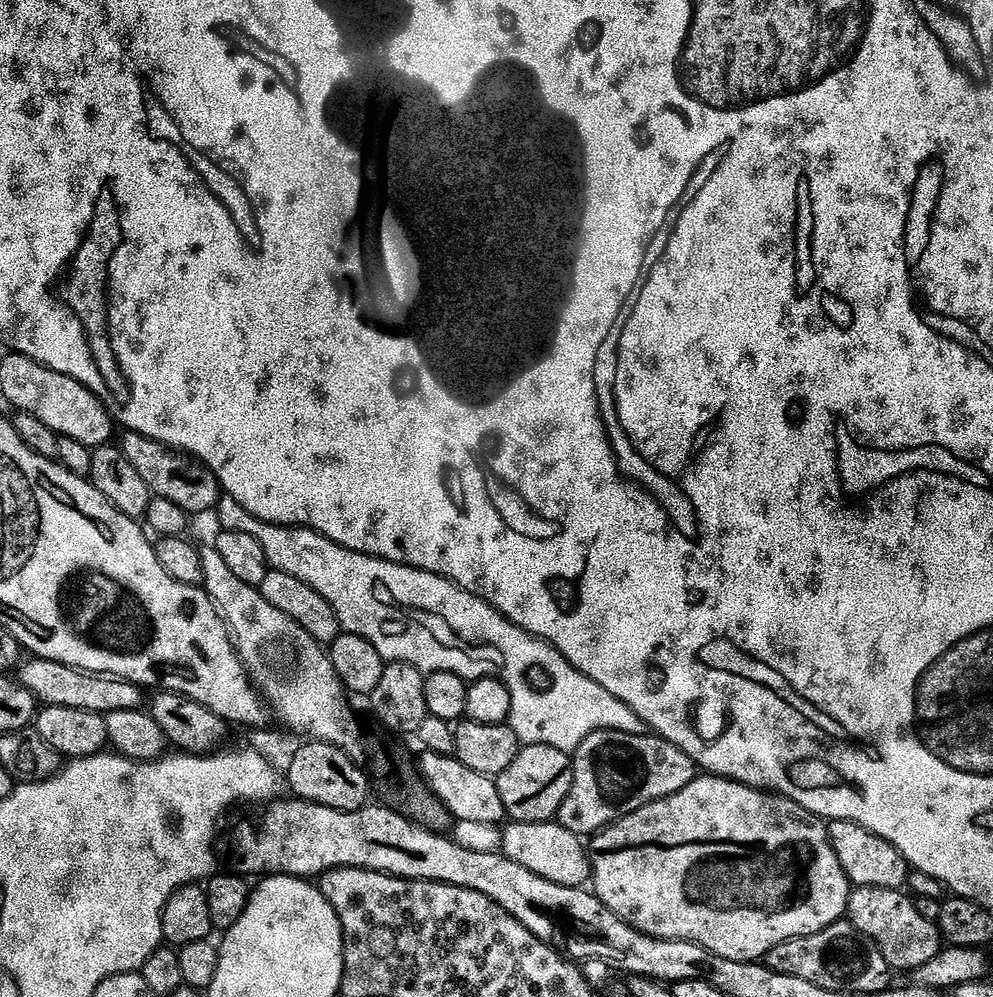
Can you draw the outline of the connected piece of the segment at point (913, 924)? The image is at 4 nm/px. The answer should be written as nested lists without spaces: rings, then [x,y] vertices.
[[[856,888],[848,897],[846,920],[861,936],[876,943],[892,970],[914,970],[930,962],[930,958],[942,950],[939,927],[918,914],[916,901],[911,895],[895,888]]]

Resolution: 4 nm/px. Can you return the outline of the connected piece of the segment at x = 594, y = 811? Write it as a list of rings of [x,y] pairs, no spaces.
[[[595,732],[576,747],[572,756],[570,794],[566,794],[566,802],[562,802],[556,820],[572,834],[591,838],[612,824],[617,824],[623,816],[642,810],[642,806],[678,794],[678,790],[690,786],[697,775],[696,763],[682,749],[655,734],[635,736],[625,732]]]

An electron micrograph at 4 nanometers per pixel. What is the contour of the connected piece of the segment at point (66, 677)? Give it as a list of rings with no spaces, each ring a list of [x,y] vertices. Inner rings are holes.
[[[39,658],[25,659],[19,665],[19,672],[20,685],[34,693],[37,701],[44,706],[57,704],[58,706],[70,706],[74,710],[90,710],[101,714],[141,707],[141,685],[121,680],[119,676],[101,676],[95,672],[84,672],[81,668],[71,668],[62,662]]]

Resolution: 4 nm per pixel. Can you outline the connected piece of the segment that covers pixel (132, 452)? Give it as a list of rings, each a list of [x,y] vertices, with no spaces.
[[[125,431],[124,437],[118,441],[118,447],[126,456],[126,462],[138,470],[138,475],[150,486],[153,496],[166,498],[166,502],[174,502],[174,506],[182,506],[182,510],[189,514],[208,512],[220,503],[222,489],[216,480],[216,475],[200,463],[199,460],[181,454],[176,450],[166,450],[165,445],[138,432]]]

